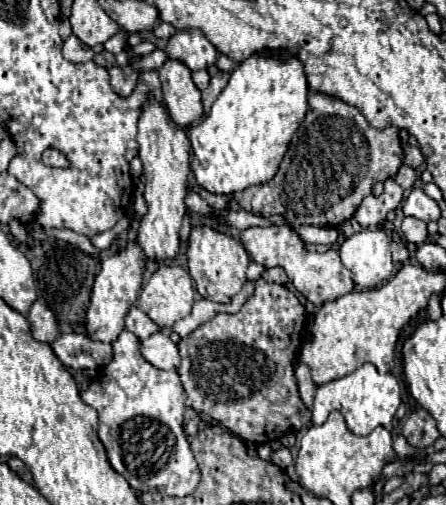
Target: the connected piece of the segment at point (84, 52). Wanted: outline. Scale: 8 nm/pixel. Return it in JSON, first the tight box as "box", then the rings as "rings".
{"box":[63,36,95,64],"rings":[[[69,36],[63,42],[63,58],[69,60],[69,62],[81,64],[81,62],[93,60],[93,56],[95,56],[95,52],[87,44],[83,44],[77,36]]]}

